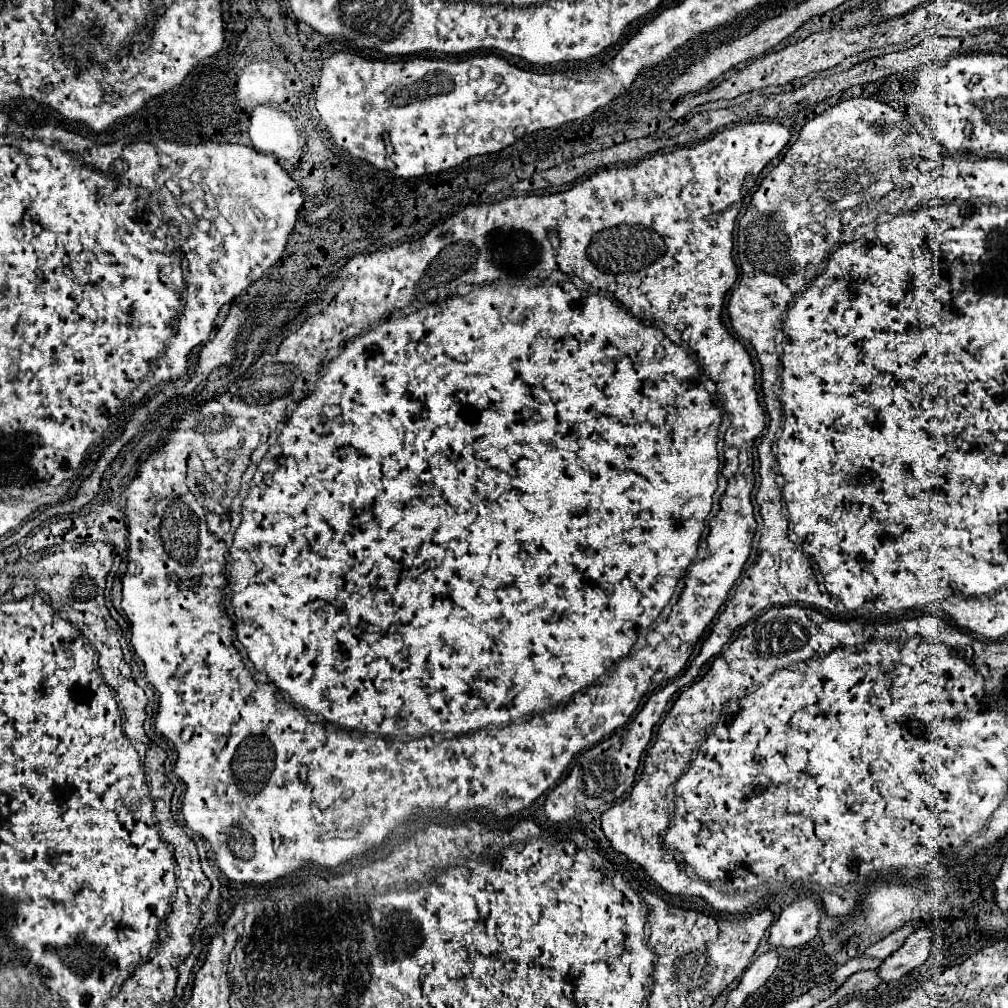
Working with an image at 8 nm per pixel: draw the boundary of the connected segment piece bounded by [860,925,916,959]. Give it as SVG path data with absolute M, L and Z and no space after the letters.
M906 925L906 929L898 929L890 935L886 935L884 939L880 939L878 943L874 943L872 947L868 947L864 953L860 953L860 957L876 957L876 959L886 959L890 953L894 953L896 949L900 949L906 941L906 937L914 931L914 925Z

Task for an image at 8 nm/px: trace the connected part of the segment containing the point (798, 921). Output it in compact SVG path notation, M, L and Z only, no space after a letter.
M798 895L790 905L786 905L780 917L770 927L768 943L774 949L790 949L804 945L818 933L818 923L822 917L822 907L808 895Z

